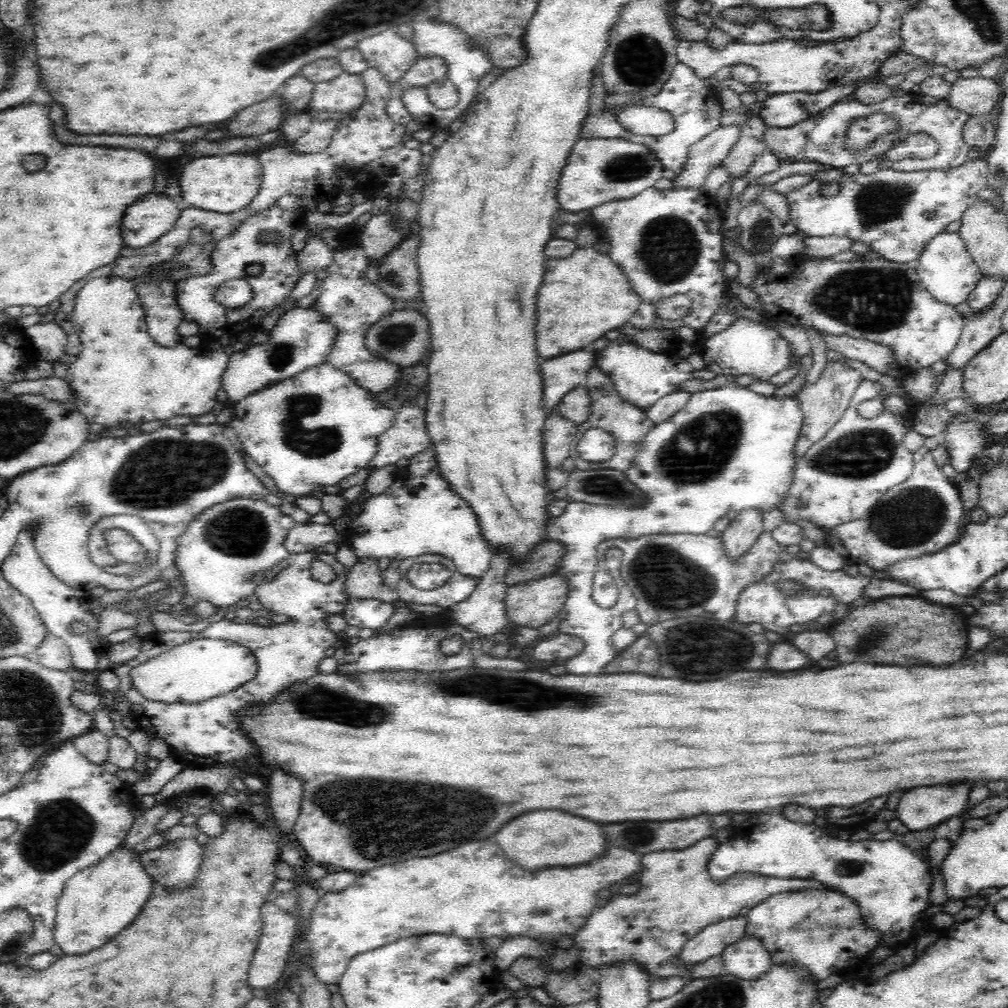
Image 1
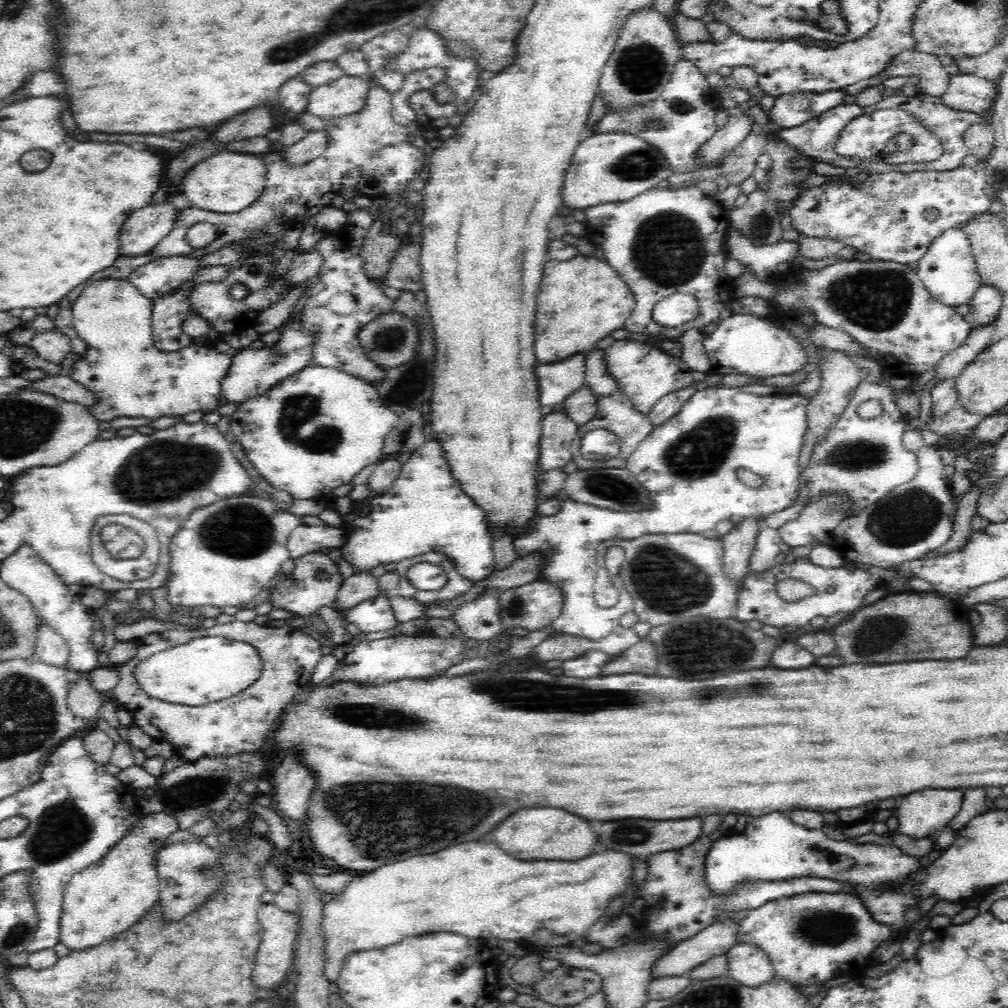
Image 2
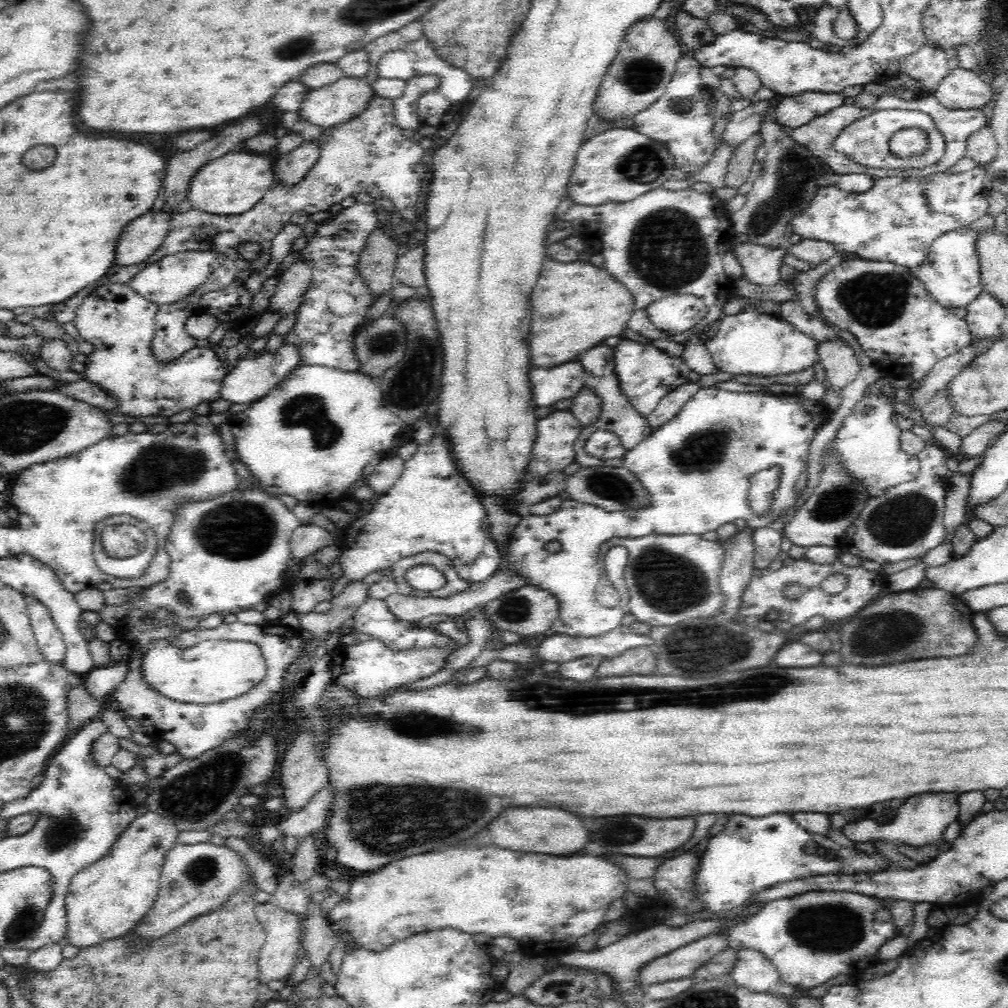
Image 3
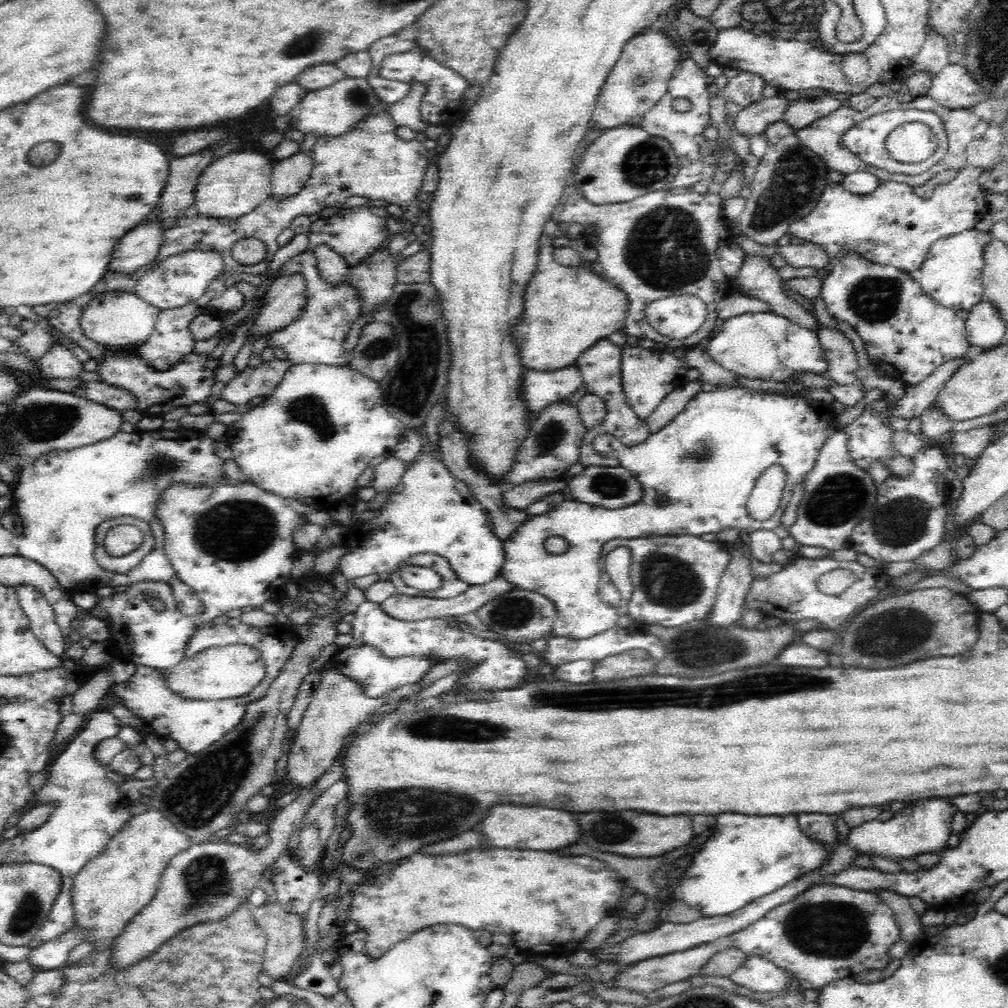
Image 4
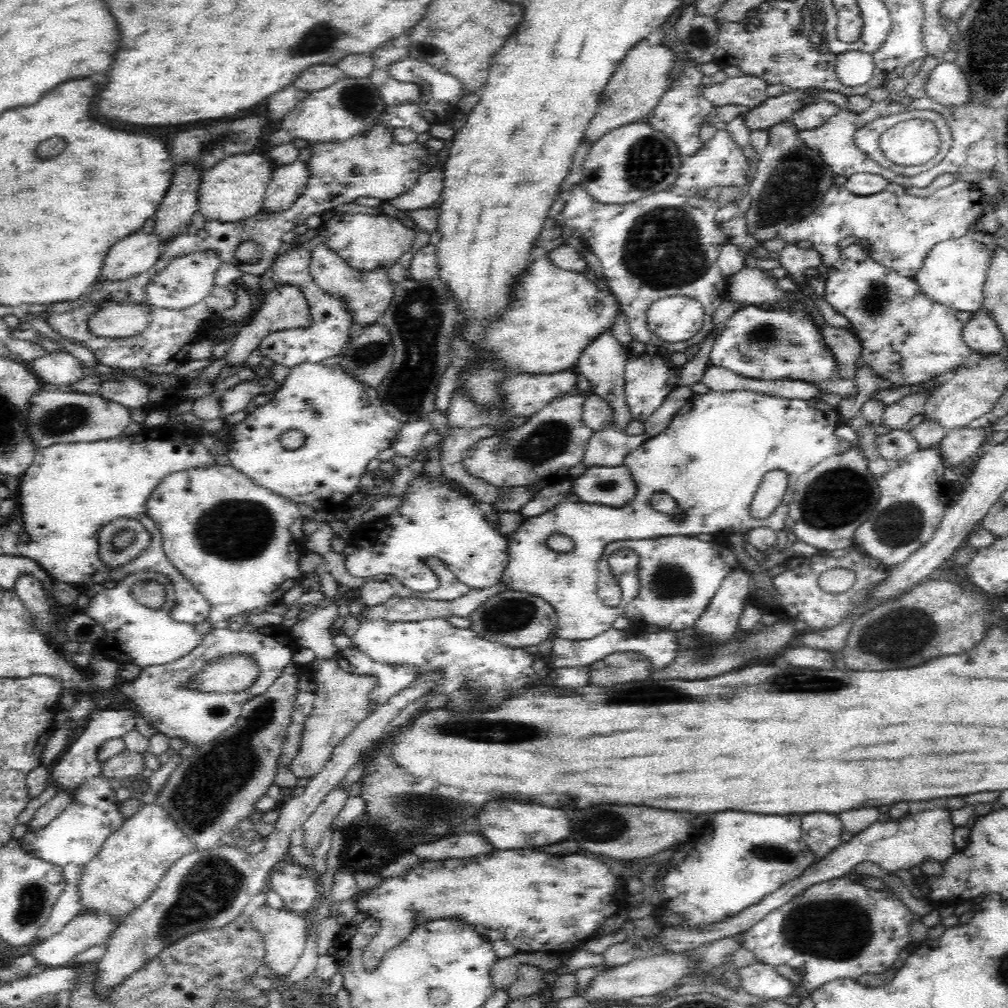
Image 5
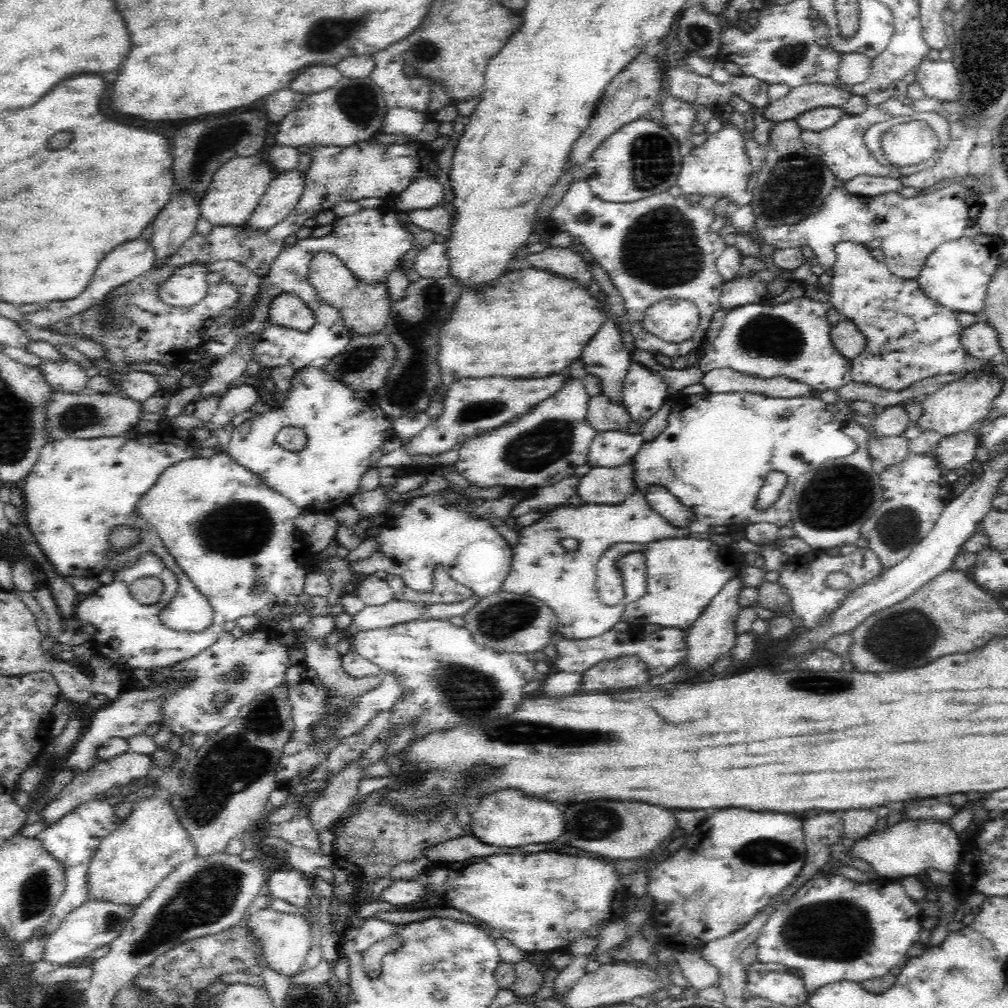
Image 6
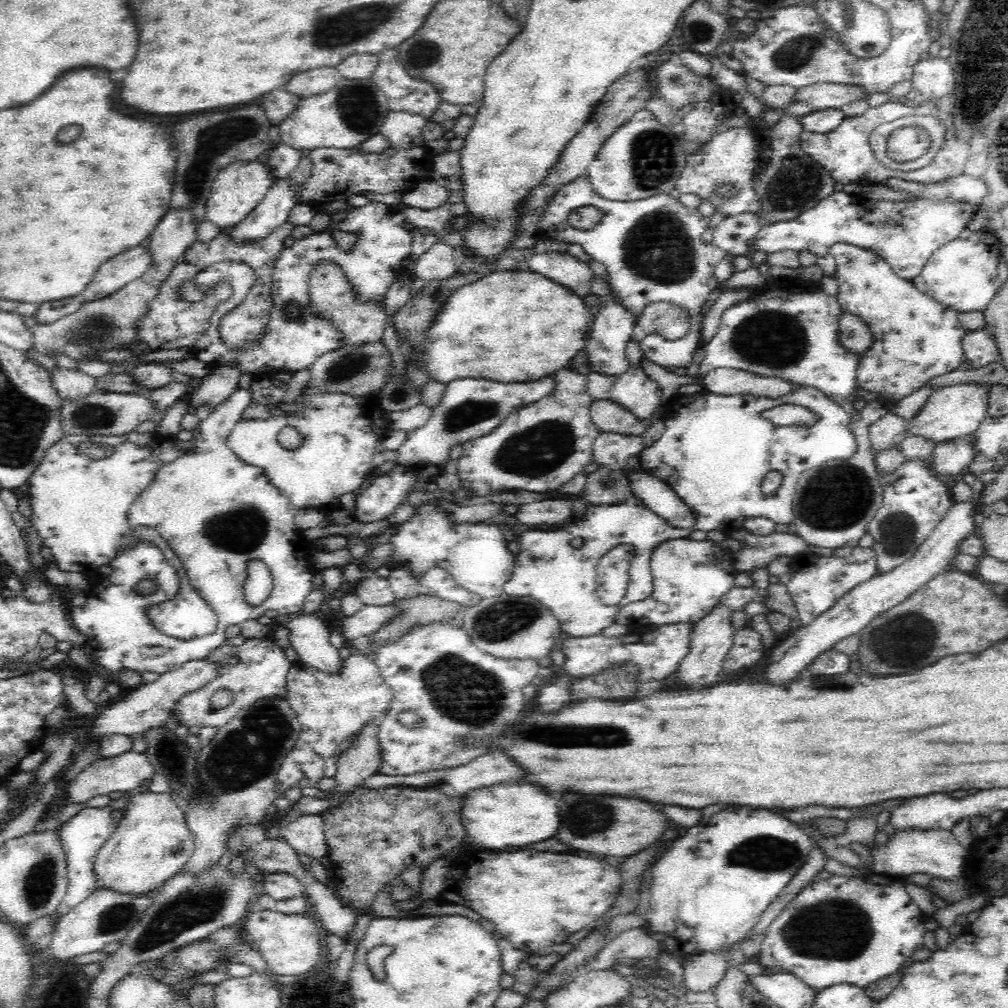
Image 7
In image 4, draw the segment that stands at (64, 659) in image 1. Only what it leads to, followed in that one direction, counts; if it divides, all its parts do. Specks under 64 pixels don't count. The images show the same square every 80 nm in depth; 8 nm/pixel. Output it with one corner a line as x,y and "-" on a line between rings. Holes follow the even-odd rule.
16,586
15,589
21,607
29,618
31,631
51,655
62,659
66,652
66,642
53,608
33,586

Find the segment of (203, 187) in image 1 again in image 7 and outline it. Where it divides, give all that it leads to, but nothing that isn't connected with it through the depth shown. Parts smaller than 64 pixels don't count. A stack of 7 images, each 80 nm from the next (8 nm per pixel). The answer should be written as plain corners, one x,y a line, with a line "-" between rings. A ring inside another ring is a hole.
264,158
231,162
220,169
215,176
210,198
205,204
204,220
210,220
222,229
240,224
242,220
248,218
262,198
265,198
266,191
272,186
275,179

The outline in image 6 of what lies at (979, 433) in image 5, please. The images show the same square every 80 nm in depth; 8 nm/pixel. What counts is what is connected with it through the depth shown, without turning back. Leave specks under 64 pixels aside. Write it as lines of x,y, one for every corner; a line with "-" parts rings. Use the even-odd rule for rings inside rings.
966,430
966,432
958,432
952,436
943,437
934,453
946,472
962,467
970,468
974,461
976,448
980,444
976,432

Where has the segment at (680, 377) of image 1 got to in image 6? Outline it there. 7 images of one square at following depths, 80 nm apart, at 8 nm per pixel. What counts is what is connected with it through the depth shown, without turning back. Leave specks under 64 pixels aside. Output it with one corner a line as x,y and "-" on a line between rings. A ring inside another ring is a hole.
631,362
624,378
624,401
632,422
642,426
660,410
670,394
670,383
662,371
652,371

